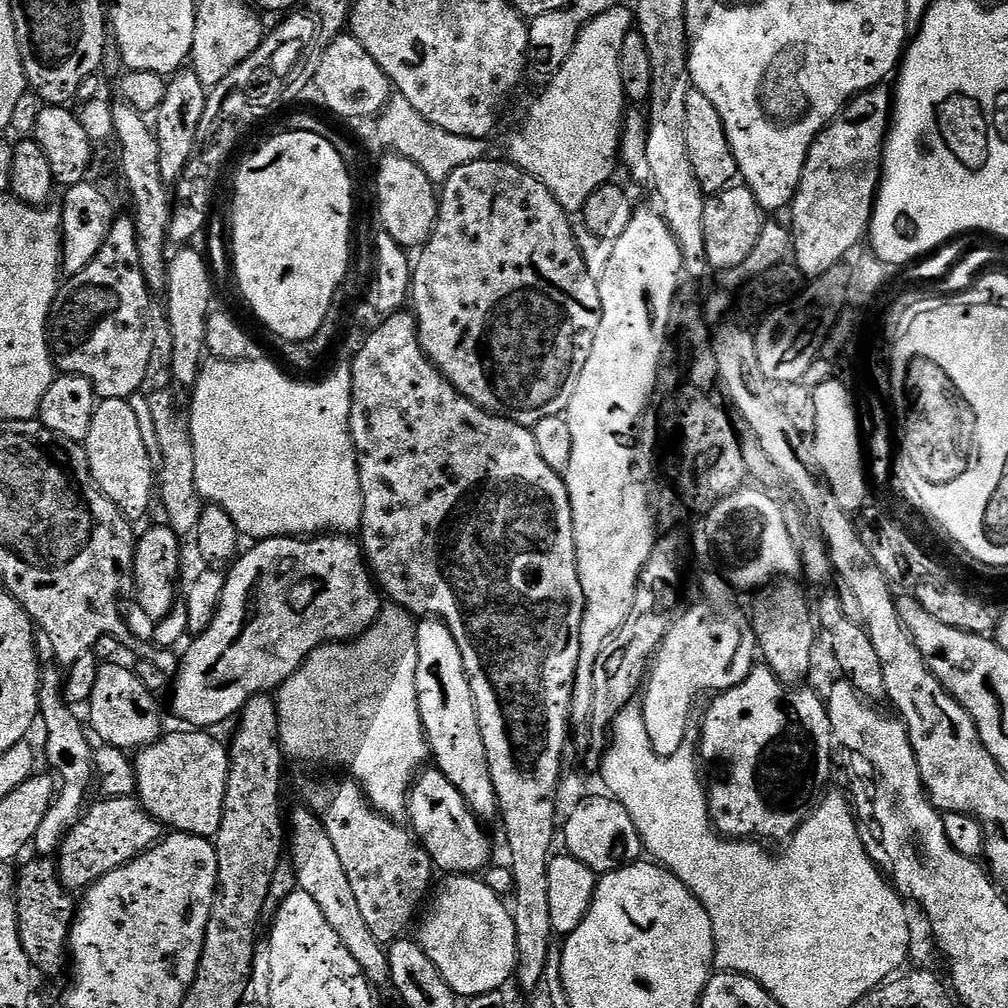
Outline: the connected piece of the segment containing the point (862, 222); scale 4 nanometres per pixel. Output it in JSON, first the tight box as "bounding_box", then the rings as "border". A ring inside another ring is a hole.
{"bounding_box":[790,86,893,278],"border":[[[877,86],[848,101],[844,109],[817,134],[816,141],[810,146],[800,185],[790,205],[790,213],[792,212],[790,256],[801,277],[815,278],[832,268],[841,267],[848,252],[854,251],[856,243],[867,237],[868,223],[872,221],[872,208],[876,205],[876,193],[880,191],[884,142],[888,138],[892,110],[893,93],[889,89],[887,92],[886,89],[887,87]]]}

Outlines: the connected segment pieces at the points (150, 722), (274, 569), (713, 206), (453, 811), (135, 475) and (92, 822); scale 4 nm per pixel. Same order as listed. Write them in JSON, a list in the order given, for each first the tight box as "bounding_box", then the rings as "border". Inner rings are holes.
[{"bounding_box":[86,664,162,750],"border":[[[100,664],[97,670],[97,678],[94,682],[93,692],[90,694],[87,703],[86,709],[88,709],[88,720],[87,723],[90,725],[92,723],[92,728],[96,731],[95,739],[99,741],[101,745],[109,744],[115,748],[122,748],[125,750],[139,750],[141,748],[147,748],[149,744],[153,744],[154,741],[161,739],[162,731],[160,732],[160,712],[156,709],[156,700],[157,697],[146,690],[146,686],[142,686],[142,682],[138,682],[135,671],[132,668],[123,668],[122,666],[114,666],[113,664]]]},{"bounding_box":[170,534,382,730],"border":[[[317,534],[311,538],[275,536],[269,540],[261,540],[253,543],[251,546],[253,548],[248,553],[245,551],[227,569],[224,577],[222,598],[220,599],[216,616],[210,622],[208,629],[201,636],[195,637],[191,641],[193,644],[185,652],[182,652],[180,666],[176,669],[175,677],[170,684],[170,692],[172,688],[172,708],[176,711],[177,718],[185,720],[188,723],[185,725],[191,726],[196,730],[212,730],[215,724],[220,724],[223,720],[230,719],[229,721],[231,721],[233,717],[241,712],[244,708],[244,703],[252,696],[271,693],[273,690],[279,689],[280,685],[285,684],[304,665],[305,660],[308,659],[308,655],[314,649],[320,647],[321,644],[351,641],[353,638],[359,636],[360,633],[365,632],[376,621],[376,617],[380,615],[382,596],[366,567],[361,545],[355,539],[349,538],[344,534]]]},{"bounding_box":[702,186,766,270],"border":[[[729,186],[720,192],[709,195],[704,201],[704,213],[702,214],[702,226],[706,232],[706,258],[708,267],[712,270],[723,270],[739,266],[746,262],[750,250],[754,250],[754,245],[758,243],[758,234],[762,234],[766,223],[765,213],[762,211],[760,203],[754,198],[754,194],[747,186]]]},{"bounding_box":[407,770,493,874],"border":[[[424,770],[417,775],[408,793],[407,815],[412,816],[411,831],[441,873],[480,874],[493,863],[492,844],[484,833],[485,825],[469,810],[460,791],[440,772]]]},{"bounding_box":[82,400,154,522],"border":[[[100,400],[96,405],[96,413],[92,415],[88,436],[82,441],[82,451],[88,458],[93,485],[99,488],[116,508],[122,509],[129,520],[139,522],[144,516],[144,511],[151,506],[152,496],[154,500],[154,456],[153,453],[152,456],[148,453],[140,416],[130,405],[128,400]]]},{"bounding_box":[58,796,162,890],"border":[[[127,796],[126,798],[100,798],[100,801],[89,803],[80,821],[72,827],[64,836],[63,842],[60,843],[58,849],[58,871],[60,873],[60,881],[64,883],[64,887],[69,890],[86,890],[94,882],[98,882],[106,874],[110,874],[110,870],[118,870],[122,866],[126,866],[134,858],[138,858],[144,852],[149,852],[153,844],[160,843],[162,839],[162,825],[160,821],[154,819],[144,809],[136,796]]]}]

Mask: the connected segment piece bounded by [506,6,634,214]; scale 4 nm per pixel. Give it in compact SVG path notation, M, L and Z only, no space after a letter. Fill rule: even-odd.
M627 6L611 8L589 20L580 29L570 58L555 69L556 77L533 106L524 129L508 144L507 159L540 179L569 214L583 213L586 198L615 177L626 119L620 55L622 42L633 28L634 12Z

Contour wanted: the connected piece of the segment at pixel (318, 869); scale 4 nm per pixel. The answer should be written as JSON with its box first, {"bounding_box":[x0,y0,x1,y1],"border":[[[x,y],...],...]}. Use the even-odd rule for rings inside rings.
{"bounding_box":[286,807,392,986],"border":[[[299,807],[286,820],[286,856],[292,859],[292,872],[296,875],[295,887],[314,898],[326,922],[333,928],[334,934],[338,934],[342,946],[346,946],[354,962],[358,962],[368,983],[373,986],[387,985],[392,978],[387,947],[379,944],[374,934],[370,934],[370,926],[366,926],[358,901],[354,898],[354,889],[350,887],[350,878],[346,878],[346,870],[342,870],[338,854],[334,854],[334,844],[326,834],[326,826],[322,826],[311,808]]]}

